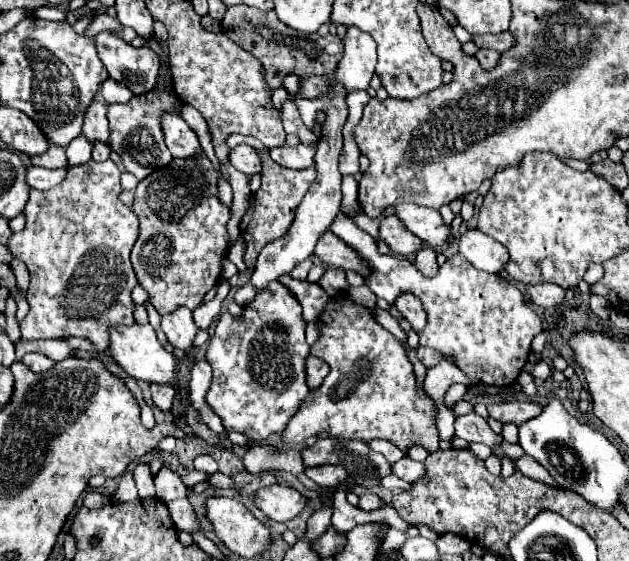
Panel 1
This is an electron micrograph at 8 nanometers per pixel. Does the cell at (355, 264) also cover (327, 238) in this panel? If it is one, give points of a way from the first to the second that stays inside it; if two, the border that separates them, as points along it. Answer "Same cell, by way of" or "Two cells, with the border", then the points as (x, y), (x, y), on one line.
Same cell, by way of (340, 252)

